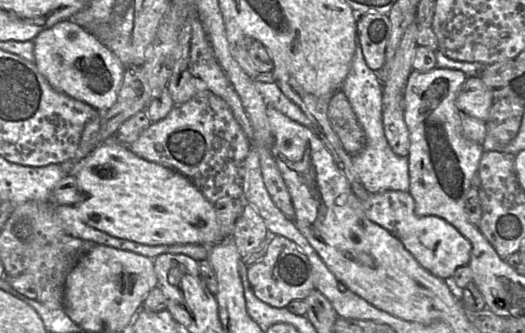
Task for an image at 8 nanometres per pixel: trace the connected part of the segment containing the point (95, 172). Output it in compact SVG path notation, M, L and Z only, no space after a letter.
M111 139L99 144L85 159L77 164L70 173L76 177L80 191L80 200L73 205L77 207L81 220L93 228L118 238L124 238L147 245L203 244L211 247L223 240L217 223L214 204L209 202L187 177L173 169L137 156L128 146L120 143L117 139Z

